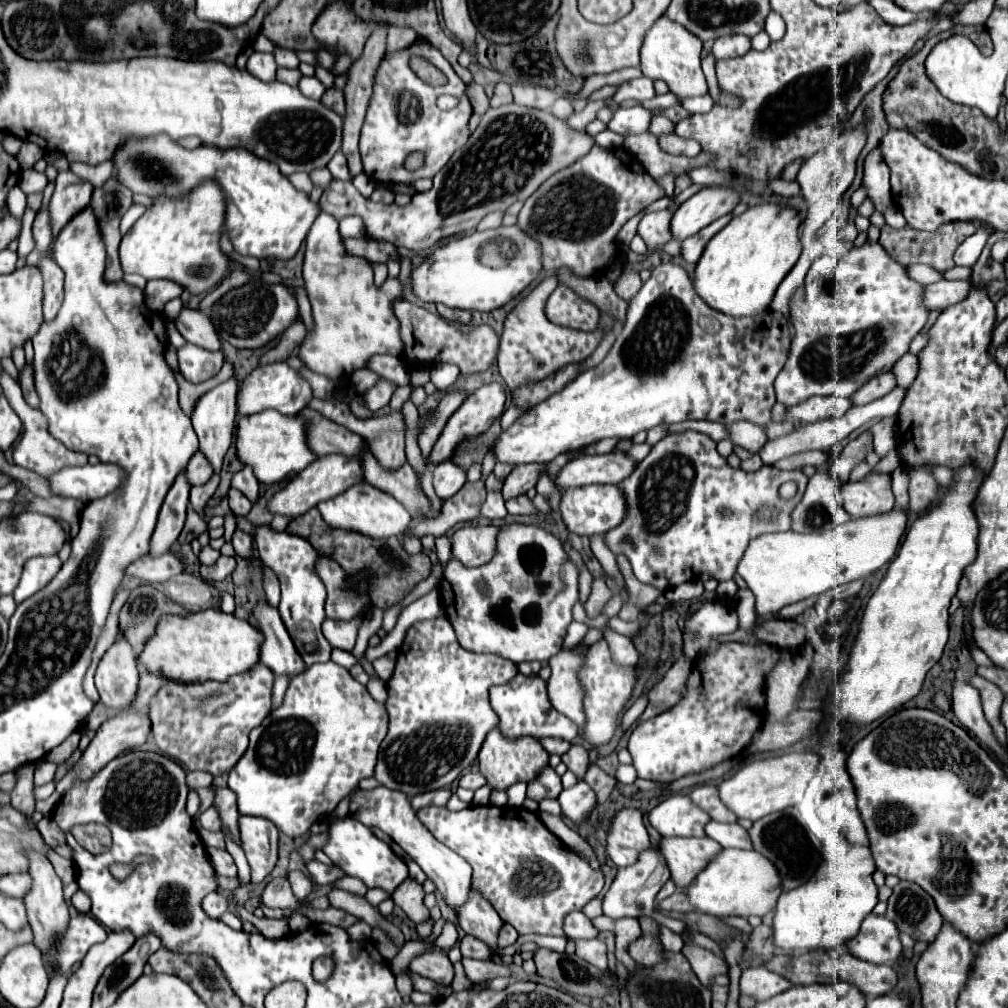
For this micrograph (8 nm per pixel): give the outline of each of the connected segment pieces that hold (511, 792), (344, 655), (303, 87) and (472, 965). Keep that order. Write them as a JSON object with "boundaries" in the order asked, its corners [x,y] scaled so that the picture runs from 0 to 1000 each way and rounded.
{"boundaries":[[[[520,776],[508,778],[508,782],[504,782],[502,788],[504,788],[504,798],[506,800],[518,800],[518,796],[522,792],[522,778]]],[[[329,645],[329,657],[341,661],[346,665],[351,659],[354,659],[356,655],[346,646],[343,645]]],[[[302,75],[302,77],[298,79],[296,87],[298,87],[298,91],[300,91],[302,95],[312,97],[312,99],[317,99],[317,97],[319,97],[319,93],[321,93],[321,89],[323,89],[323,87],[321,87],[321,83],[319,83],[313,75],[310,75],[310,77]]],[[[458,950],[462,968],[472,976],[478,972],[486,972],[486,970],[494,970],[494,968],[504,968],[508,972],[508,966],[504,960],[494,958],[494,954],[490,952],[468,952],[468,950]]]]}

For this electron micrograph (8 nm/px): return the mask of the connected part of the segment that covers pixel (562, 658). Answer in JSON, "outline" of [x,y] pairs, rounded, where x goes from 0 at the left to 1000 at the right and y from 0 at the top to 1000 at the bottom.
{"outline":[[[558,643],[546,653],[548,671],[544,675],[544,692],[548,700],[573,720],[579,718],[579,704],[575,696],[575,679],[571,677],[571,665],[575,663],[575,657],[579,657],[579,649],[581,647],[571,649],[569,643]]]}

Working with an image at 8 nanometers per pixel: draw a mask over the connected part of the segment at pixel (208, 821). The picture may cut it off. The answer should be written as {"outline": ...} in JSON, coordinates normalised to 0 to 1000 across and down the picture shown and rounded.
{"outline":[[[210,800],[198,808],[196,815],[198,815],[198,819],[202,823],[210,823],[210,825],[216,825],[218,823],[218,813],[214,812],[214,804],[210,804]]]}

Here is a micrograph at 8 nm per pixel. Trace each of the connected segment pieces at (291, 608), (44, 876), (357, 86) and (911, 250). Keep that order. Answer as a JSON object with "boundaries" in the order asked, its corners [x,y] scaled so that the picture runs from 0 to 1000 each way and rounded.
{"boundaries":[[[[238,512],[234,514],[234,518],[236,518],[234,522],[238,522],[242,528],[246,528],[246,530],[252,528],[262,562],[270,563],[272,569],[276,571],[276,577],[280,583],[280,597],[276,601],[276,607],[278,607],[280,617],[292,637],[294,645],[298,647],[300,655],[304,657],[304,661],[310,661],[313,657],[325,657],[329,641],[317,627],[317,619],[323,613],[323,609],[321,609],[323,581],[317,573],[313,573],[313,556],[315,556],[313,546],[310,546],[310,540],[306,540],[298,532],[292,532],[286,528],[272,528],[266,522],[250,526],[248,518],[244,518]]],[[[26,843],[26,845],[28,845],[26,849],[28,849],[28,855],[30,855],[28,867],[32,869],[32,879],[24,889],[24,899],[26,899],[26,905],[28,905],[28,915],[30,915],[32,925],[34,925],[34,937],[46,946],[52,940],[52,931],[56,931],[56,927],[60,923],[63,923],[63,919],[67,917],[67,911],[69,911],[68,900],[62,891],[62,875],[56,869],[52,857],[34,843]]],[[[371,26],[369,28],[369,34],[361,46],[361,52],[359,56],[349,63],[349,67],[345,69],[347,73],[347,79],[343,83],[343,101],[345,101],[345,113],[341,117],[341,141],[339,141],[339,151],[345,159],[345,167],[347,167],[347,173],[353,175],[359,171],[359,161],[357,161],[357,151],[355,151],[355,139],[357,139],[357,129],[359,129],[359,123],[361,123],[361,115],[363,115],[363,107],[367,103],[367,97],[369,97],[369,87],[371,87],[371,77],[373,77],[373,69],[377,65],[377,60],[381,58],[381,50],[383,50],[383,32],[385,28],[383,26]]],[[[946,220],[940,224],[935,224],[933,228],[929,228],[929,232],[913,232],[911,228],[905,228],[903,224],[899,224],[897,228],[885,228],[883,224],[877,224],[873,228],[873,242],[875,246],[885,254],[885,258],[893,260],[893,262],[921,262],[933,270],[946,266],[946,250],[948,246],[958,238],[958,234],[966,232],[968,224],[962,220]]]]}

